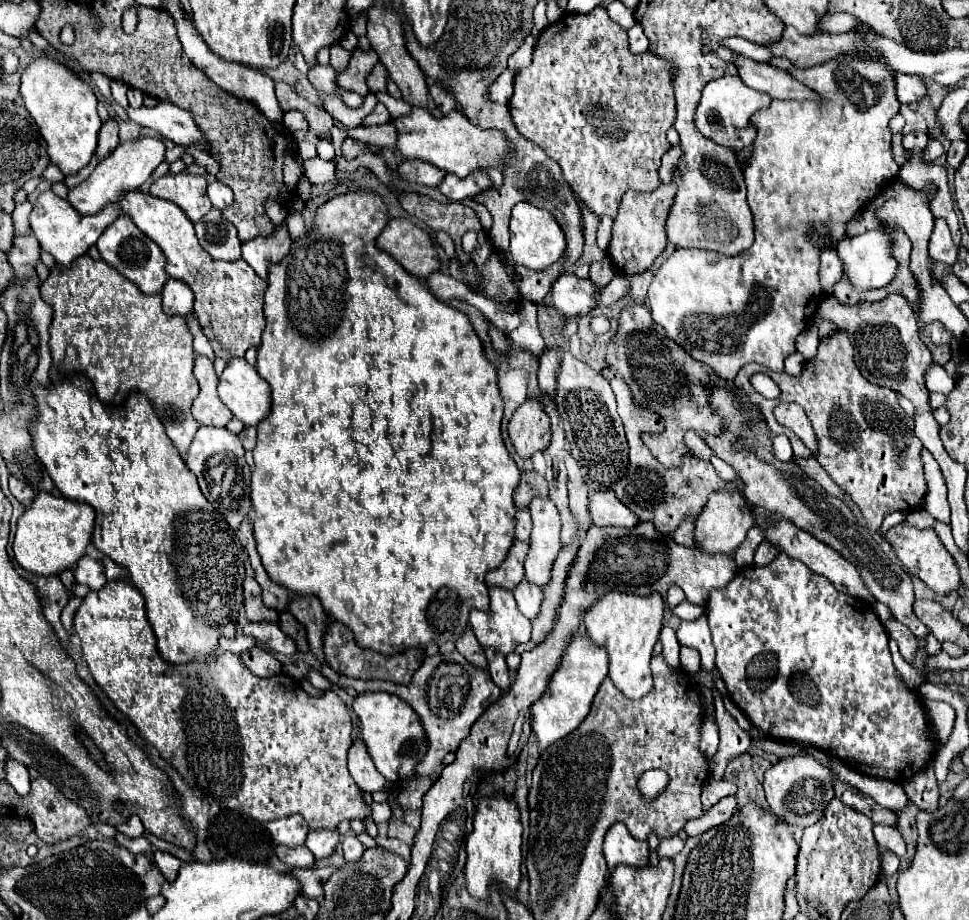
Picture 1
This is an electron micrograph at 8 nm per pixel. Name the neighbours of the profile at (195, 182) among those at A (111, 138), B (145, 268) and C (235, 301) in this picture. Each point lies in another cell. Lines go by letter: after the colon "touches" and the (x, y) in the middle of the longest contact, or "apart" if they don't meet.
A: apart
B: apart
C: touches (171, 201)

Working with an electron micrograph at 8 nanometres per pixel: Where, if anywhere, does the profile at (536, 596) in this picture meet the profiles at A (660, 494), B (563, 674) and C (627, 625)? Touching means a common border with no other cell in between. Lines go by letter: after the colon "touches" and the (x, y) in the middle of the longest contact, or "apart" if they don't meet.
A: apart
B: apart
C: apart

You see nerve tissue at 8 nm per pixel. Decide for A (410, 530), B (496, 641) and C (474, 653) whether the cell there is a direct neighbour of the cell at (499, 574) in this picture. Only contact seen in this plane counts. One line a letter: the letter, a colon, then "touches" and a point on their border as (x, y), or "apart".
A: touches (499, 565)
B: touches (501, 587)
C: apart

